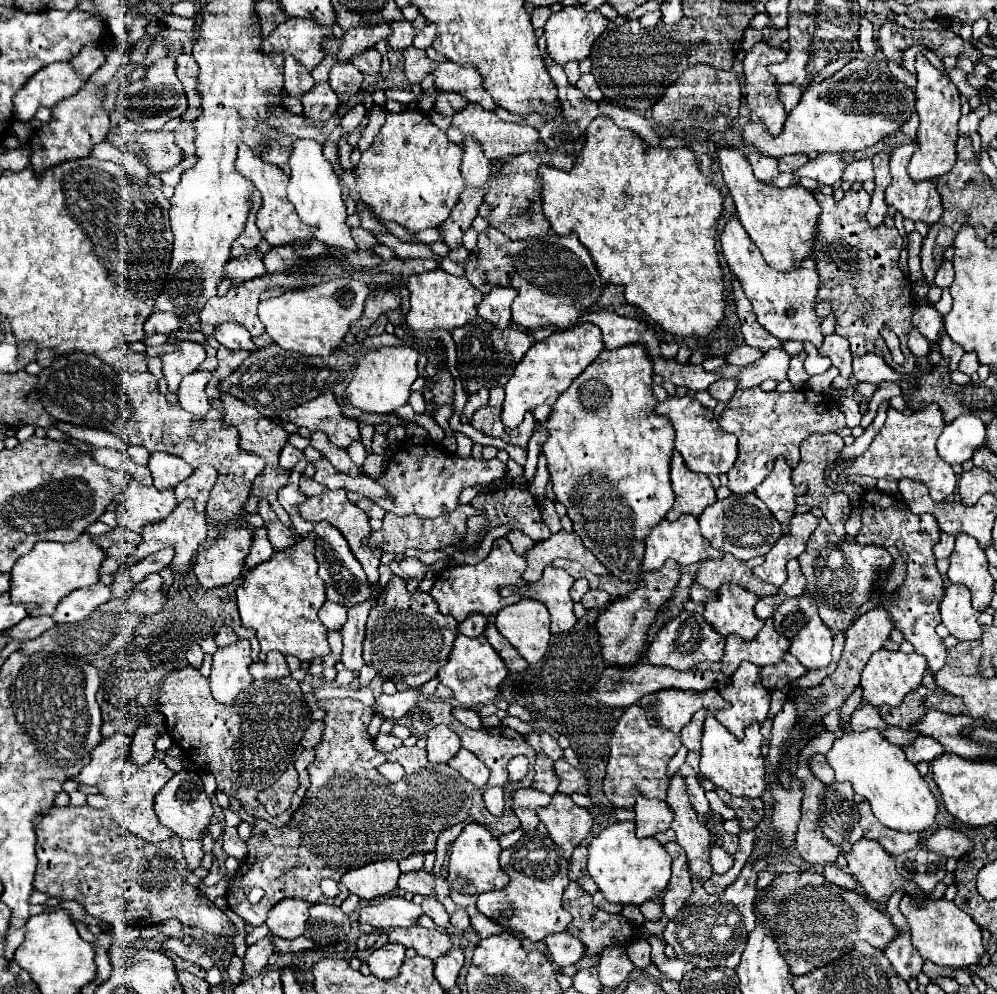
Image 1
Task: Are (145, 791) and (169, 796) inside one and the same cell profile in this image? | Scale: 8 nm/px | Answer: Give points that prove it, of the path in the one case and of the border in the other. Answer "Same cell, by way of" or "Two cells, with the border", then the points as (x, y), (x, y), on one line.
Two cells, with the border (174, 773), (169, 783), (165, 784), (165, 787), (157, 792), (154, 809), (159, 822), (165, 828), (172, 830), (176, 835)

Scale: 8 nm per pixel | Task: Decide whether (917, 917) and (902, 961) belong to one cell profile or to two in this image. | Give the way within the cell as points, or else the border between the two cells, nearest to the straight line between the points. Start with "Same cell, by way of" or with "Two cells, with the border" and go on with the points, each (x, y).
Two cells, with the border (904, 895), (901, 898), (899, 908), (907, 919), (913, 946), (919, 951), (924, 961)

